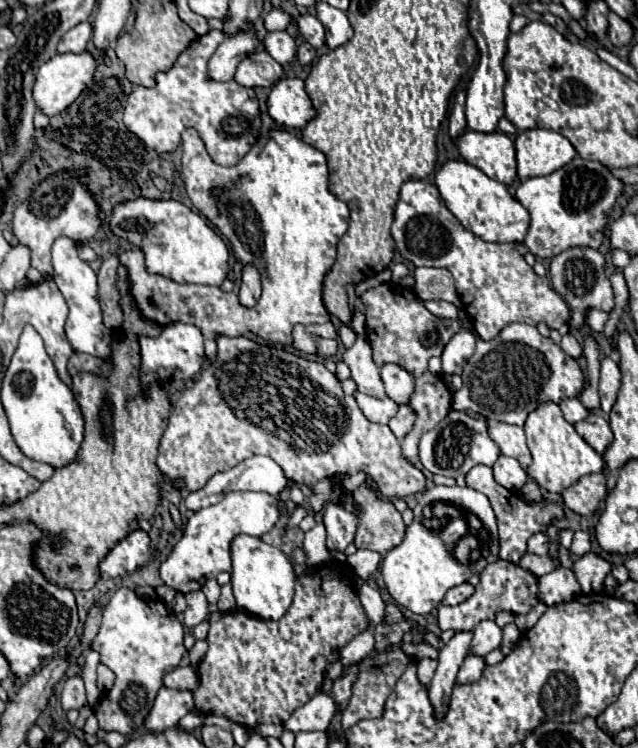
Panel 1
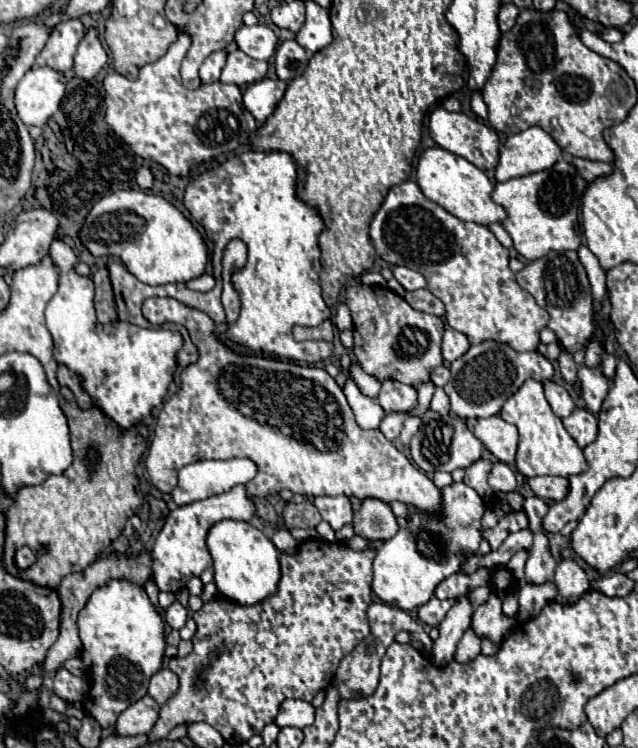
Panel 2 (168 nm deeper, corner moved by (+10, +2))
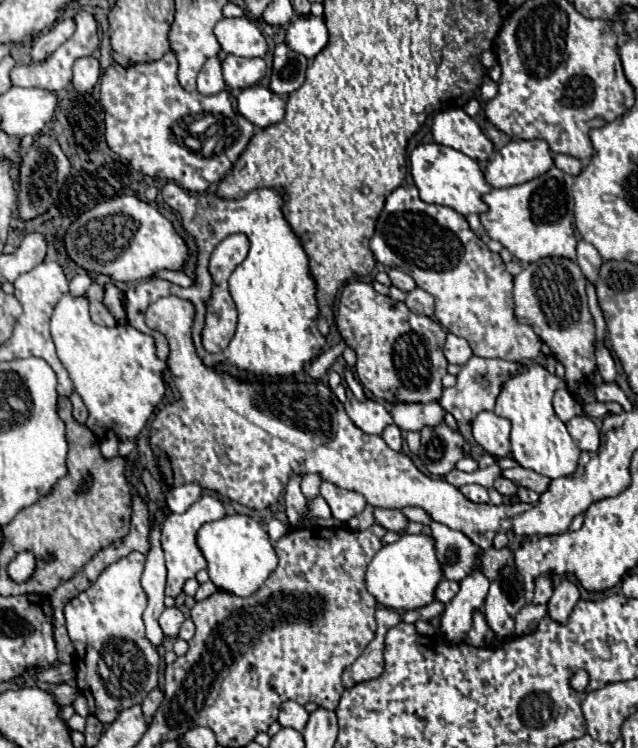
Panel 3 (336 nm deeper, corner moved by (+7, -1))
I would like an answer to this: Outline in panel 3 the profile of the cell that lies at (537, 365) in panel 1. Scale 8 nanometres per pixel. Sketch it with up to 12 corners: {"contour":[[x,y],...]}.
{"contour":[[472,356],[440,406],[456,422],[494,410],[522,364]]}

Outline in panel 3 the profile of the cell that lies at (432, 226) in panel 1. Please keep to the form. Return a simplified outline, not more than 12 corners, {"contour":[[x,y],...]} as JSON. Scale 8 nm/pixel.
{"contour":[[402,184],[374,258],[434,296],[474,356],[534,360],[512,276],[448,206]]}

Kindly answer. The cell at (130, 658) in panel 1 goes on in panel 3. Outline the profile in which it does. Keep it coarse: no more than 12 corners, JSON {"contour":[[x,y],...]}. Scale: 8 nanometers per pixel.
{"contour":[[146,554],[66,604],[78,690],[104,724],[158,686]]}

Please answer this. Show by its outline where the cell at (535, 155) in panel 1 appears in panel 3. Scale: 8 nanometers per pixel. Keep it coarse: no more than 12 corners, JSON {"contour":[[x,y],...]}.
{"contour":[[512,140],[492,154],[492,188],[534,180],[554,164],[544,140]]}

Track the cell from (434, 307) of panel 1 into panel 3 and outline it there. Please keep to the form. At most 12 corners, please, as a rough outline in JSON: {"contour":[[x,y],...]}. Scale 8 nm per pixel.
{"contour":[[416,288],[406,306],[414,314],[434,316],[434,298]]}

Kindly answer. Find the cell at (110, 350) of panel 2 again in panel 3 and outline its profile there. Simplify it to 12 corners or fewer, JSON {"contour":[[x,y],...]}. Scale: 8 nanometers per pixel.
{"contour":[[64,294],[50,334],[98,440],[136,440],[166,362]]}

